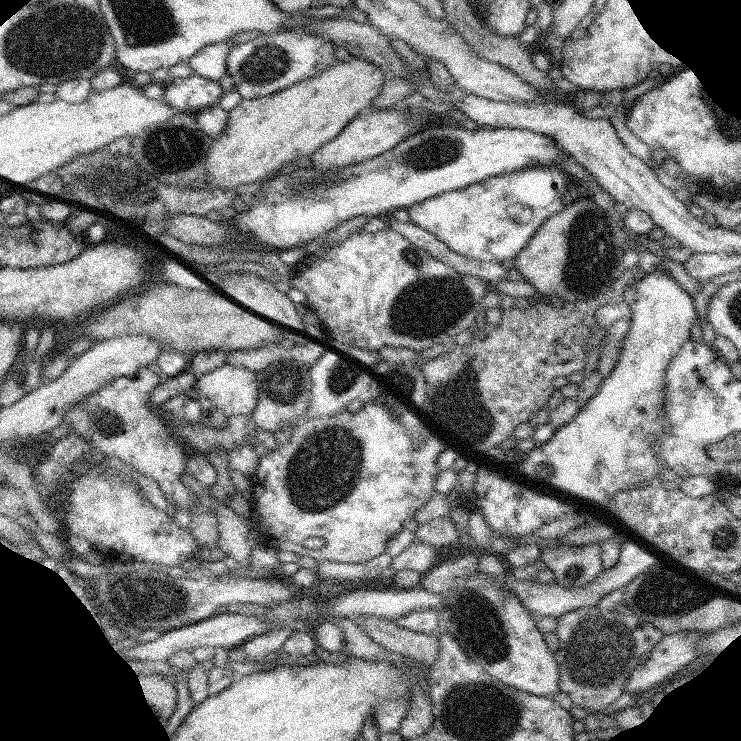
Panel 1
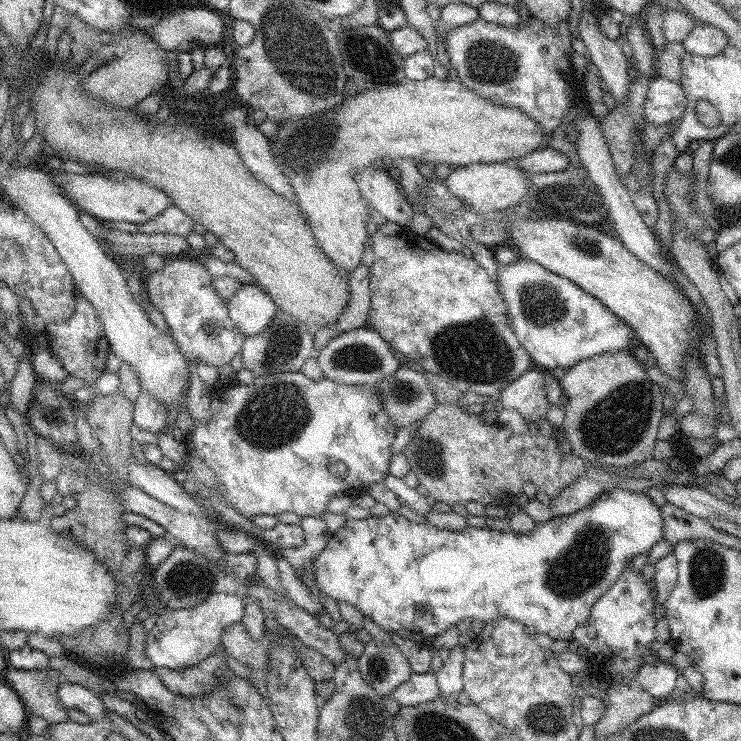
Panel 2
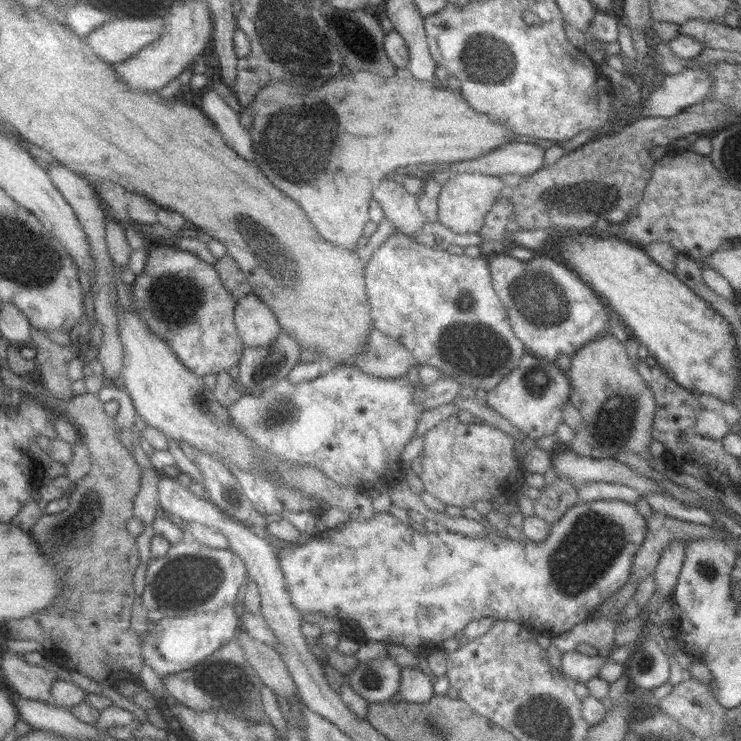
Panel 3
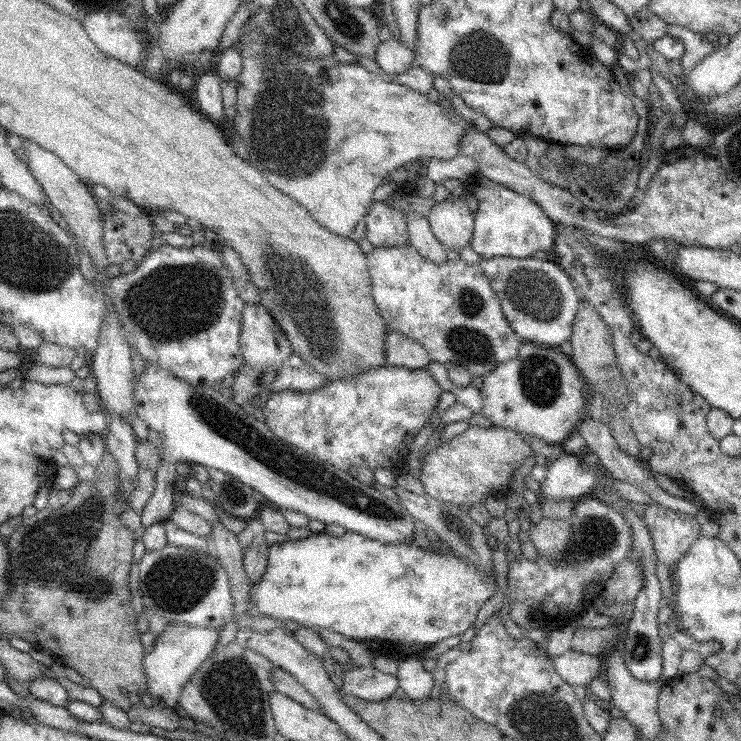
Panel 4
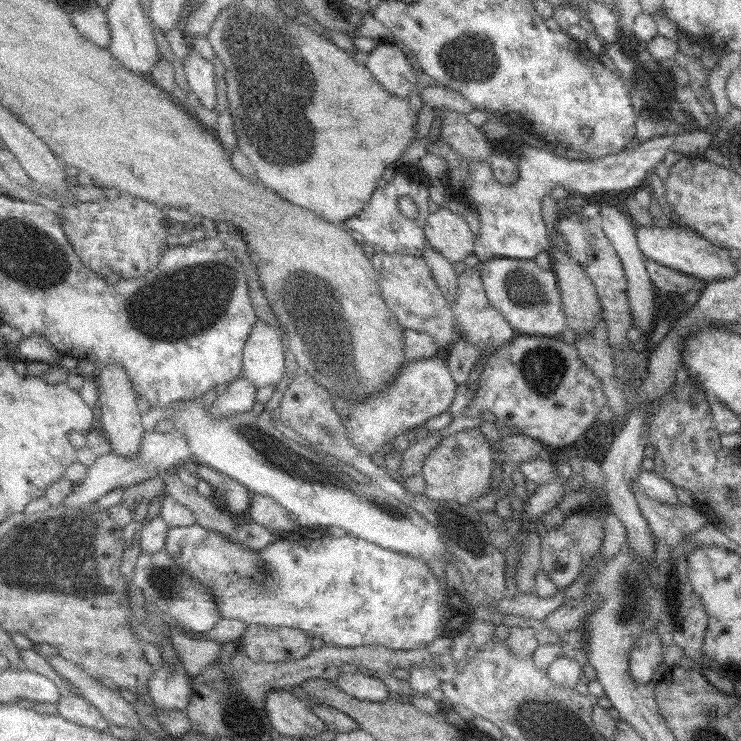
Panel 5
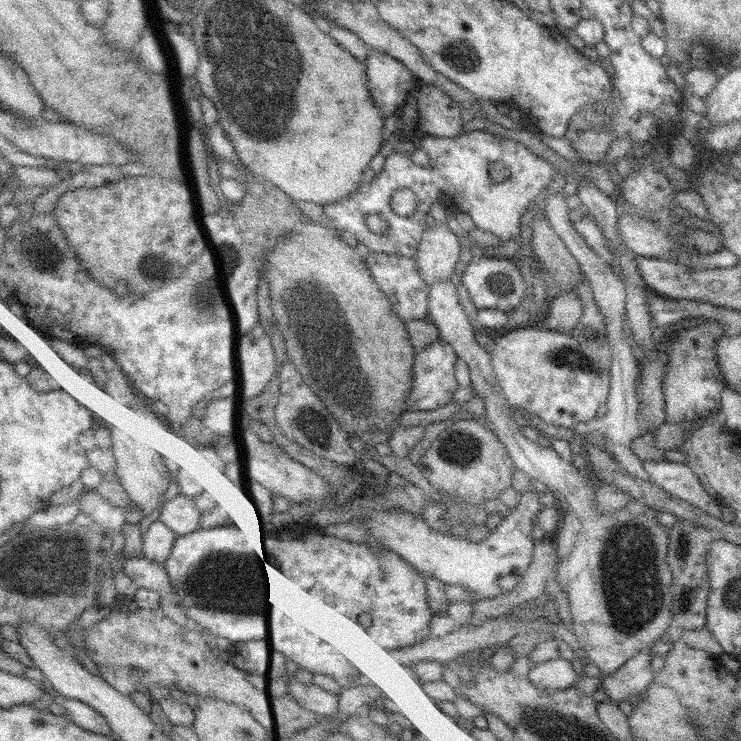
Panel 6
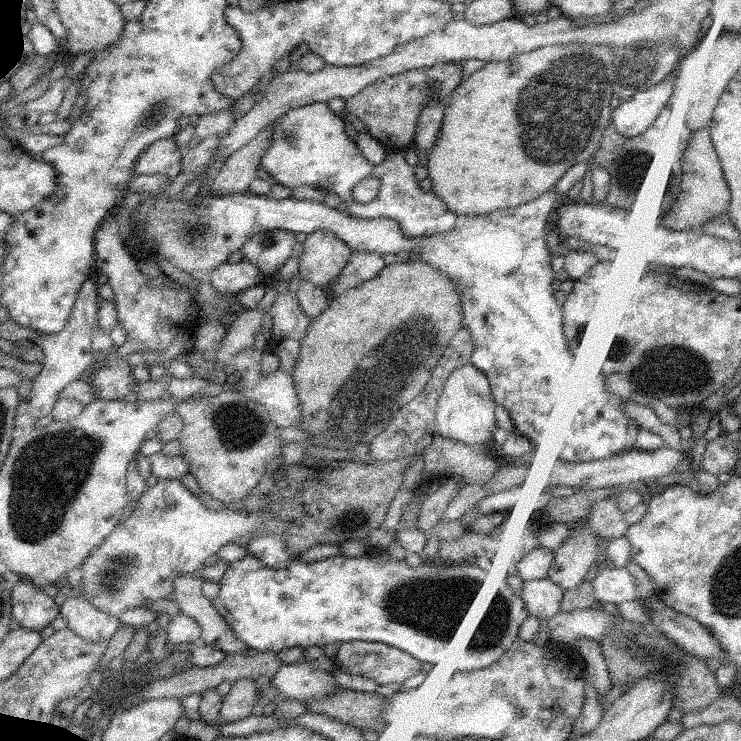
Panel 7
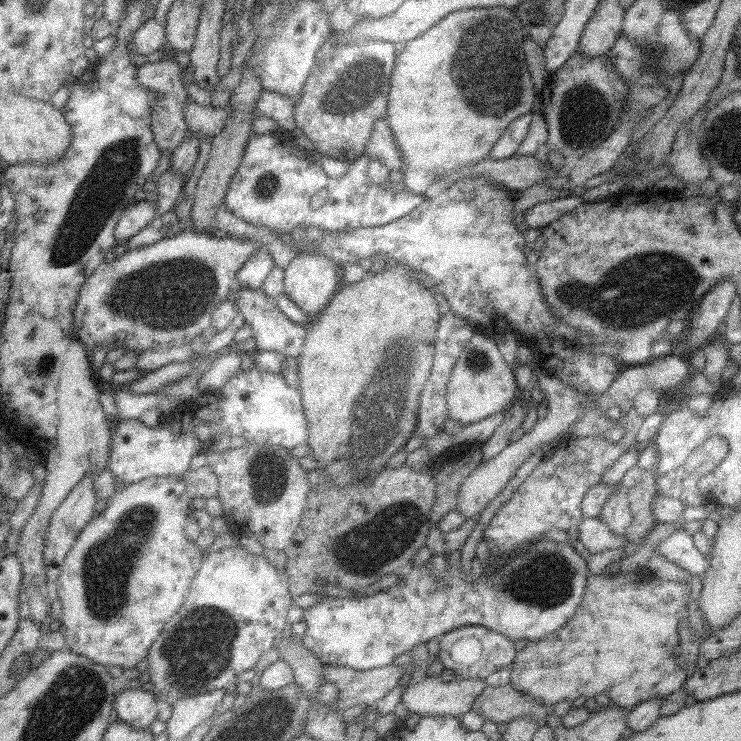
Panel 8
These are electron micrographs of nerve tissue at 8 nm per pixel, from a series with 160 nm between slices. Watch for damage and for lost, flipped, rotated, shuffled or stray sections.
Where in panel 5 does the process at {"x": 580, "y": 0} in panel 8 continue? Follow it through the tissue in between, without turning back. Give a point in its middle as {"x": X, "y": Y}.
{"x": 199, "y": 73}

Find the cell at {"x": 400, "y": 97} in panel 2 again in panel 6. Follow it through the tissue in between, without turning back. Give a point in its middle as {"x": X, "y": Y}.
{"x": 296, "y": 105}

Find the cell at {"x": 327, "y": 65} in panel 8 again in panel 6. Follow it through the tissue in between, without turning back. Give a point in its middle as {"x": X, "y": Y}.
{"x": 426, "y": 112}

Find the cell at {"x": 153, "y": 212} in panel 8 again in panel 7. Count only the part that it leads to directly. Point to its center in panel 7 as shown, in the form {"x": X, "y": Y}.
{"x": 165, "y": 157}

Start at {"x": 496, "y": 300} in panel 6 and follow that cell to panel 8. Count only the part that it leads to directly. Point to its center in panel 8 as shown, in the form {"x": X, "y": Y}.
{"x": 253, "y": 273}

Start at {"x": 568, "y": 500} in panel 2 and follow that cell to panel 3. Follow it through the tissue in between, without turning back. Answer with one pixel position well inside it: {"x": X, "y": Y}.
{"x": 589, "y": 492}

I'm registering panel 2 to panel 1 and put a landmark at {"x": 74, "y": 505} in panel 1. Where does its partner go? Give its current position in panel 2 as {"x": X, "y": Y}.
{"x": 53, "y": 287}

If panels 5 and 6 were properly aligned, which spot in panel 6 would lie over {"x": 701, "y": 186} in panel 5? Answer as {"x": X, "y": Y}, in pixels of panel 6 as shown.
{"x": 698, "y": 185}

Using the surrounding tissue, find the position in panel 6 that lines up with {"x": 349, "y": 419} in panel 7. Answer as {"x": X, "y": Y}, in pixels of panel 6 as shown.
{"x": 362, "y": 420}

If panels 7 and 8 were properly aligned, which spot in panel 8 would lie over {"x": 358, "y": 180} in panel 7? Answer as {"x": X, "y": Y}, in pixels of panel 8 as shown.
{"x": 314, "y": 193}

